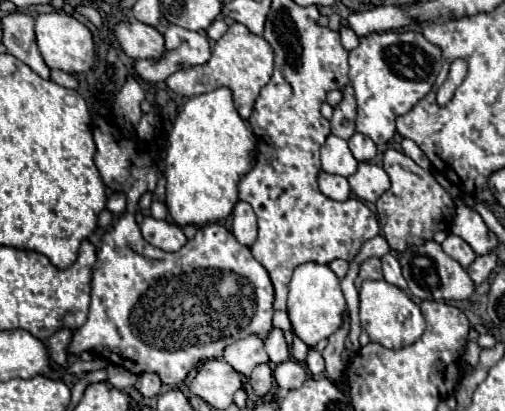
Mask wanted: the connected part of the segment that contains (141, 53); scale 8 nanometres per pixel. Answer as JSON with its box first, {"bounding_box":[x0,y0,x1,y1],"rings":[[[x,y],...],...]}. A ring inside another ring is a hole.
{"bounding_box":[113,21,163,59],"rings":[[[119,21],[113,35],[125,55],[133,59],[157,59],[163,55],[163,35],[145,23]]]}

